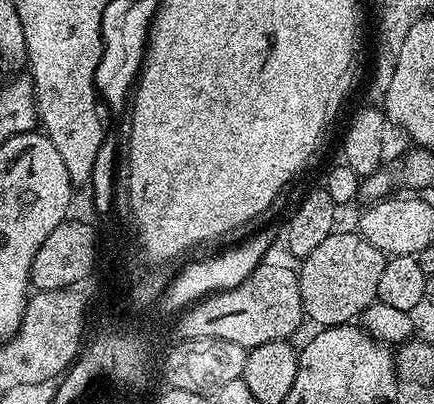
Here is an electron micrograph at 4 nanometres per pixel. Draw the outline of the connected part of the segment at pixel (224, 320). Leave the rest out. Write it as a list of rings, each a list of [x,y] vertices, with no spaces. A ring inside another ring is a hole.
[[[264,262],[233,289],[213,292],[190,305],[176,317],[175,323],[181,340],[223,338],[248,350],[263,346],[263,342],[293,338],[301,320],[305,319],[298,273],[294,269],[292,272],[285,264]]]

